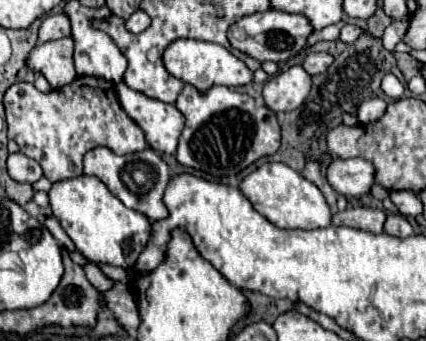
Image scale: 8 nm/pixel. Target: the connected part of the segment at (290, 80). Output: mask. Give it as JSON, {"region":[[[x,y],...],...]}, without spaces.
{"region":[[[293,65],[287,71],[265,81],[263,99],[271,111],[293,111],[297,109],[311,91],[311,75],[301,67]]]}

